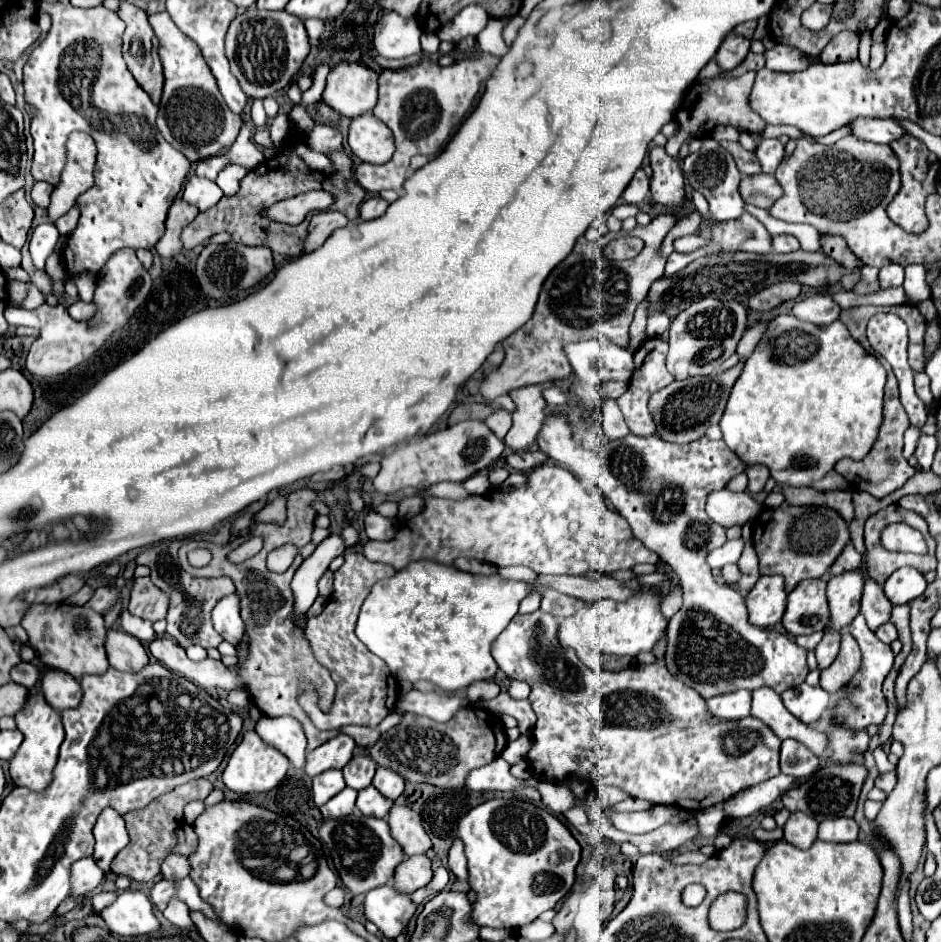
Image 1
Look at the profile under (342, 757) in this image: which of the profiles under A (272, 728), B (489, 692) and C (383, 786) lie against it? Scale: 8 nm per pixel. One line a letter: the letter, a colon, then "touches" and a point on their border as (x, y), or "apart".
A: touches (305, 761)
B: apart
C: apart

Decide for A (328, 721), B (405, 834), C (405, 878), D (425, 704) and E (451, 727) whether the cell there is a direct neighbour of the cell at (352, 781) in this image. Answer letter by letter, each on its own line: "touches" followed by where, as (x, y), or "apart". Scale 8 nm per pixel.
A: apart
B: apart
C: apart
D: apart
E: touches (373, 760)

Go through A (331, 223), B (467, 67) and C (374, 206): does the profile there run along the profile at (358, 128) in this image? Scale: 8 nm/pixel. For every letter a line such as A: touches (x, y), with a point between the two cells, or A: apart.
A: apart
B: touches (393, 141)
C: apart

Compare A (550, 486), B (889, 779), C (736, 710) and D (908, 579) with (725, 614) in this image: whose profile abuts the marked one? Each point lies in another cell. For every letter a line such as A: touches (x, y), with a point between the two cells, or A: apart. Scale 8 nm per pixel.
A: touches (632, 532)
B: apart
C: touches (729, 692)
D: apart

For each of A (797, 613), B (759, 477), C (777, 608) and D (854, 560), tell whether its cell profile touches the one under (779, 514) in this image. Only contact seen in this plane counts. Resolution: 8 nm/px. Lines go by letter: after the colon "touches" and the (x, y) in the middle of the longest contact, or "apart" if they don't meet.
A: touches (803, 580)
B: apart
C: touches (781, 577)
D: touches (838, 555)

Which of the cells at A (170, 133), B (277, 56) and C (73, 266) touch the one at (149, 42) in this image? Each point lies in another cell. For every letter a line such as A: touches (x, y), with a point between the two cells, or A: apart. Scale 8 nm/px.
A: touches (158, 56)
B: apart
C: touches (126, 63)

